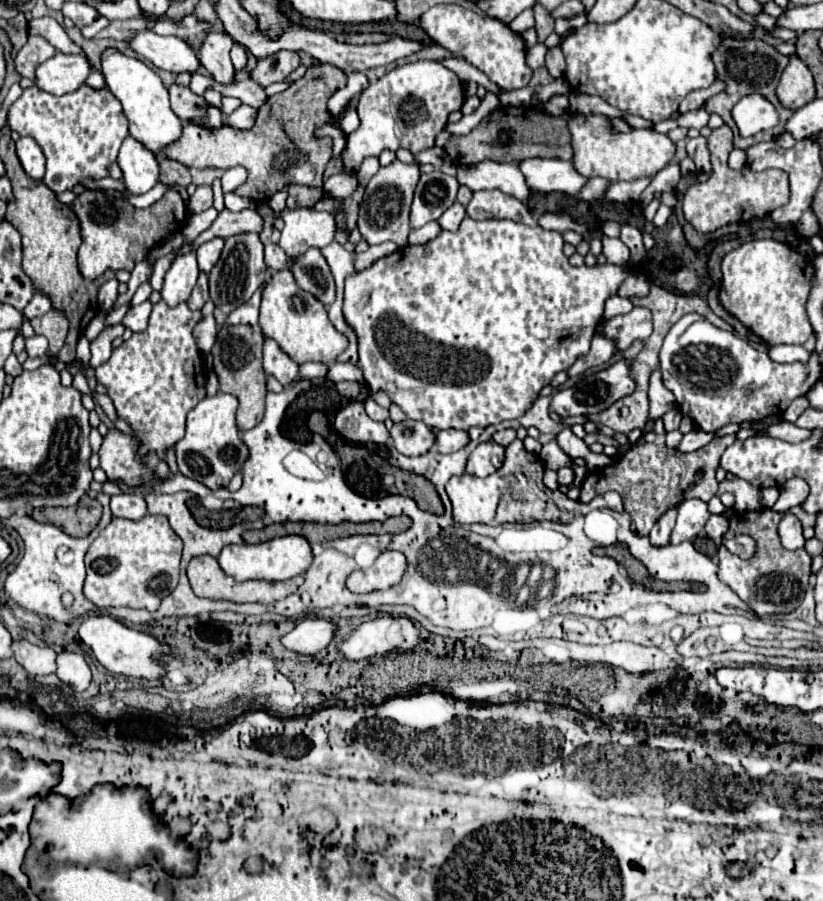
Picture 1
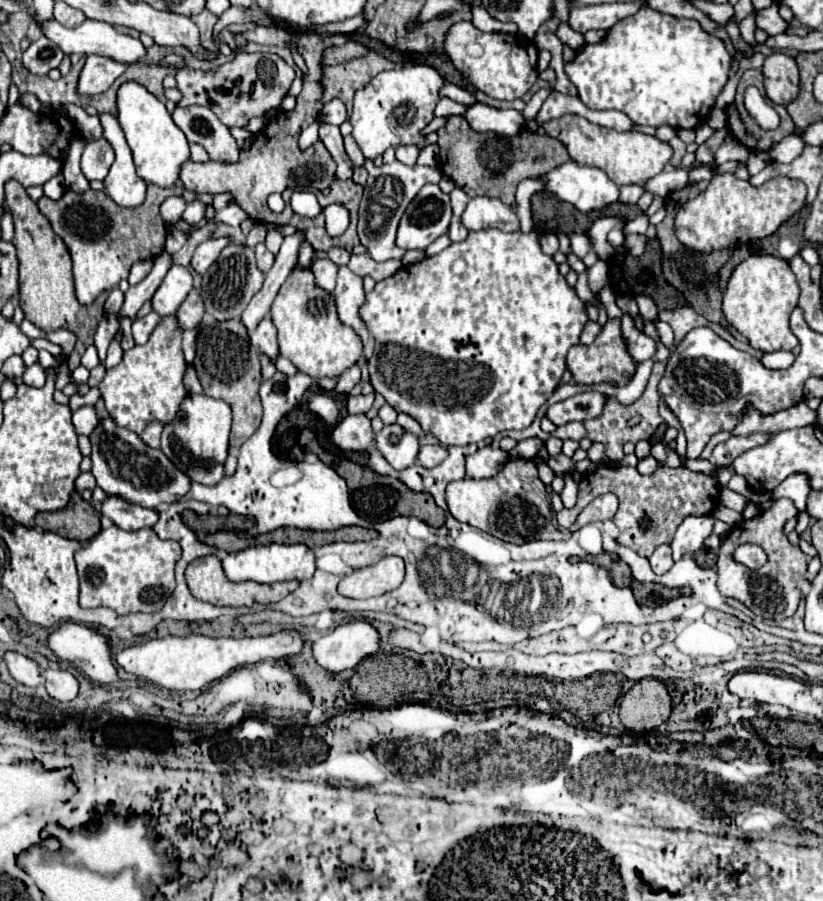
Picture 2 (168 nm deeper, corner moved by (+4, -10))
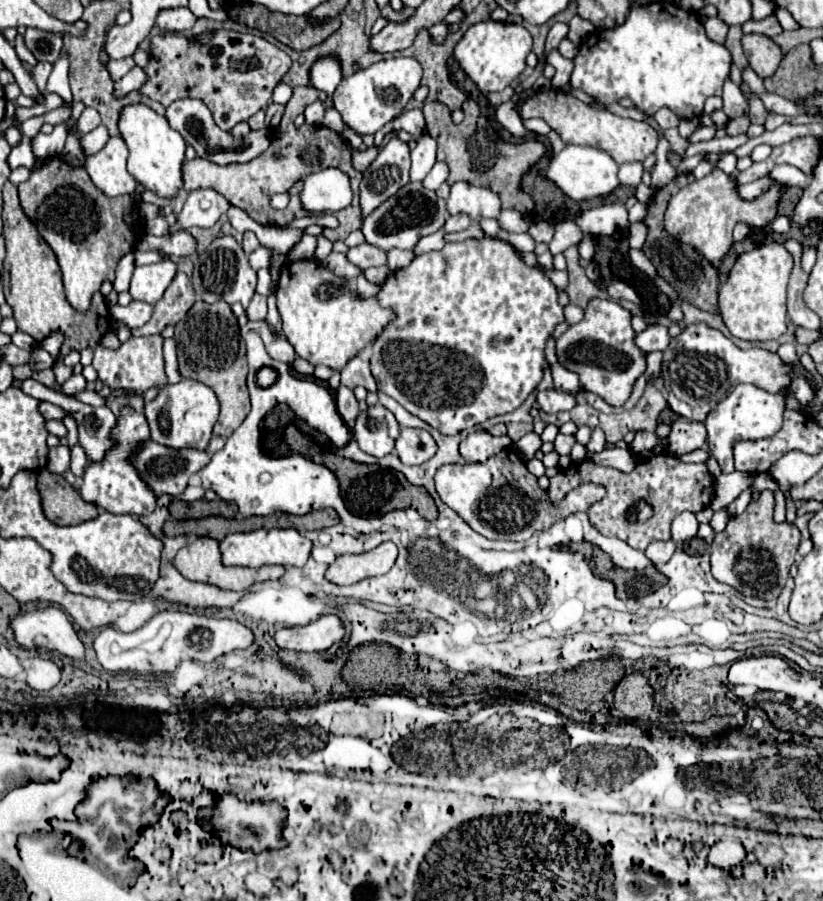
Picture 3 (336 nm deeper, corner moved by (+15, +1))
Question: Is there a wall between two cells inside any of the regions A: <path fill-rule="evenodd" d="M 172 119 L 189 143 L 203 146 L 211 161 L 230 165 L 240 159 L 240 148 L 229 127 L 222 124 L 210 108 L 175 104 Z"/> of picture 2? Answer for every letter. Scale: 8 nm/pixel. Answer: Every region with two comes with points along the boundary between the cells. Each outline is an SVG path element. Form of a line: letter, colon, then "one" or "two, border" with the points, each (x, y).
A: one

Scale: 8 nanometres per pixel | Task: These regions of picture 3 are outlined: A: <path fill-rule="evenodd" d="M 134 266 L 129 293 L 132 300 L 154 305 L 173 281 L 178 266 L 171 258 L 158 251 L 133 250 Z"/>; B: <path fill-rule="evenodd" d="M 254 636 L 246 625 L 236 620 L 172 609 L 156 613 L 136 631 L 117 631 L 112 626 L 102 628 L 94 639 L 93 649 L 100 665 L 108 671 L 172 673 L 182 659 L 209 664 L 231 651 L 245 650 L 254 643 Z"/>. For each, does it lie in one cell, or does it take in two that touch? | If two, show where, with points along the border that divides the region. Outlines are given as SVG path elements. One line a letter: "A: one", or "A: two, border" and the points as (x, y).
A: two, border (168, 257), (151, 263), (135, 267)
B: one

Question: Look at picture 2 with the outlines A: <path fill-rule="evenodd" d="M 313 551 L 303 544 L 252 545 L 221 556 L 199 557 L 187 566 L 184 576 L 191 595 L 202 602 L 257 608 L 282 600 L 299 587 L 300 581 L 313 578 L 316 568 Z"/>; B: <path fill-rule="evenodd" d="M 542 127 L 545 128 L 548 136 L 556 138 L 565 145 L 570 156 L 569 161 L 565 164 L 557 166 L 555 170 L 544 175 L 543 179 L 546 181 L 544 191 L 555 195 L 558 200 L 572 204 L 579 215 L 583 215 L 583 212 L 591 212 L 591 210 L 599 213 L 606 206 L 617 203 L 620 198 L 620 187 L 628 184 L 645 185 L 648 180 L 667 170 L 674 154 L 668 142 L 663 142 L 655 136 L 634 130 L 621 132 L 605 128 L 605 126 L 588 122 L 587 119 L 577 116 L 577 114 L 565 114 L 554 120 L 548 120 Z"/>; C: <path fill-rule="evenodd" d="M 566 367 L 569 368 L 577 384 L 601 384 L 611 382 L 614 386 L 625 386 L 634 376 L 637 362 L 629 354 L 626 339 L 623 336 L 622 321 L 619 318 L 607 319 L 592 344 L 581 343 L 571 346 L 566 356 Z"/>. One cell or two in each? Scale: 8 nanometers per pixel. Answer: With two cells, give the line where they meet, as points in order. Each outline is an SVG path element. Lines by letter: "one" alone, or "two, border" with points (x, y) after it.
A: two, border (221, 556), (222, 570), (233, 581), (299, 581)
B: two, border (569, 159), (573, 159), (583, 165), (600, 167), (620, 186)
C: one

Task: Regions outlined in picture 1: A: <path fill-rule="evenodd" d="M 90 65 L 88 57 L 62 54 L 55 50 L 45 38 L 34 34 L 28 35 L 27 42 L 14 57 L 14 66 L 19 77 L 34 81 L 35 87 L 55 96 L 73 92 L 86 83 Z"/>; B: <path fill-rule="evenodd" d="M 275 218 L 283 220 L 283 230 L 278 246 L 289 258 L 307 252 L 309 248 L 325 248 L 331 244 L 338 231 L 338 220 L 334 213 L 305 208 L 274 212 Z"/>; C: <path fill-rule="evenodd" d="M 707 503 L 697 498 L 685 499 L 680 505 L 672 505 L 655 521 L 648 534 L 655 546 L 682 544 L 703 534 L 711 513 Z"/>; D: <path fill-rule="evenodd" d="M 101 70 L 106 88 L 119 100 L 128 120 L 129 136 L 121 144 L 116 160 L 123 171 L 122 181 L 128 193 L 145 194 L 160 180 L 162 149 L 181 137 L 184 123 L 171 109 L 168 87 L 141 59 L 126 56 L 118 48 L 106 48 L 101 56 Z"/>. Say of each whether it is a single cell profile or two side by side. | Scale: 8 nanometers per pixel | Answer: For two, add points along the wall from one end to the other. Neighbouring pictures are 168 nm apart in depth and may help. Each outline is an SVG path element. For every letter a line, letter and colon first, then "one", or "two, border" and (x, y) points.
A: two, border (57, 50), (34, 70), (34, 80)
B: one
C: two, border (678, 505), (675, 523), (669, 537), (670, 542)
D: two, border (129, 135), (132, 135), (160, 156)

